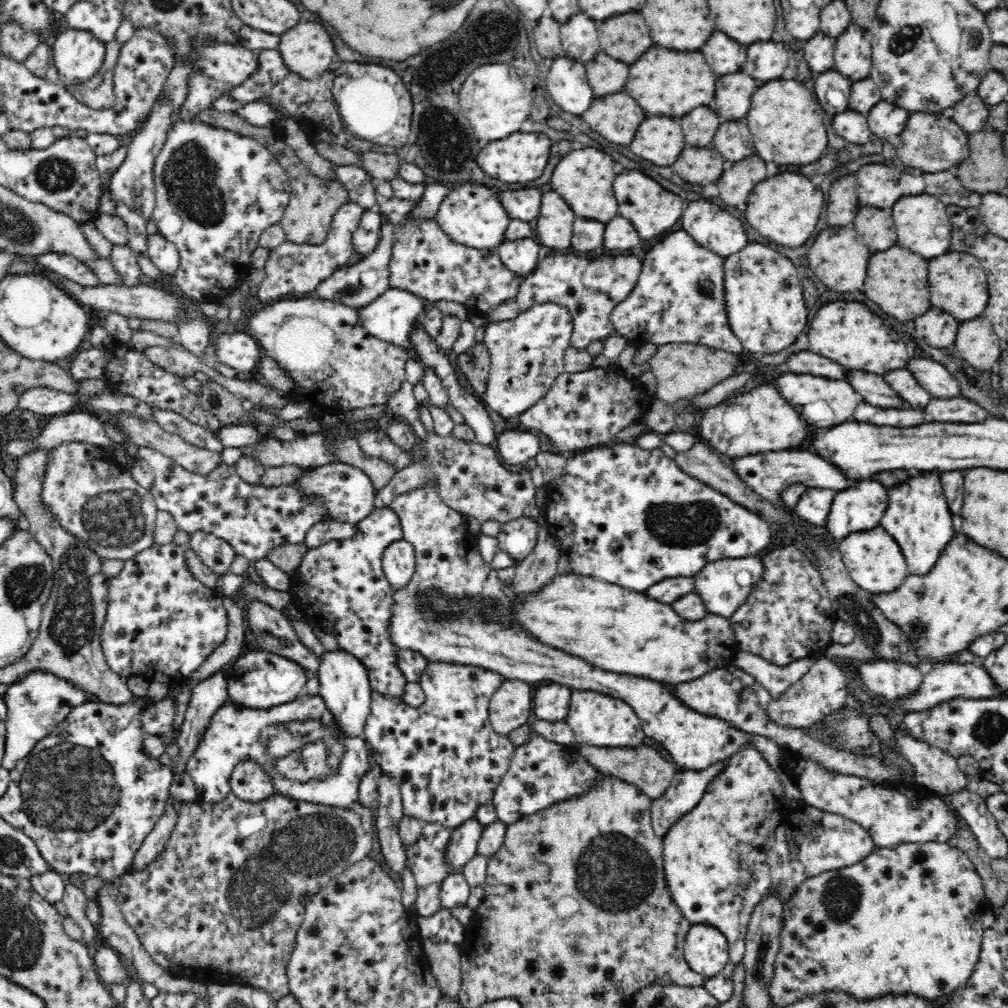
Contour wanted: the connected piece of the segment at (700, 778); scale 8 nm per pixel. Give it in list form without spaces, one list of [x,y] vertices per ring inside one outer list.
[[[718,763],[710,766],[706,771],[679,770],[674,775],[668,790],[660,798],[651,801],[652,826],[658,838],[663,840],[664,835],[676,824],[676,821],[688,814],[699,803],[701,796],[707,791],[712,779],[723,773],[724,770],[728,770],[728,766]]]

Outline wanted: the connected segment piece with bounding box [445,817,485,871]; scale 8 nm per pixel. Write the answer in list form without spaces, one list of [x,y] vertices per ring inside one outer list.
[[[474,817],[453,829],[445,858],[454,870],[463,870],[464,864],[477,855],[484,828],[485,825]]]

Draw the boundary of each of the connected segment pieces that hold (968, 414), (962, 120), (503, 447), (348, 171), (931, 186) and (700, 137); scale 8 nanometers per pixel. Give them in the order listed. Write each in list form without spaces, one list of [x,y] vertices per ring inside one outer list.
[[[964,396],[933,398],[922,408],[928,418],[938,422],[984,422],[988,412],[983,406]]]
[[[976,93],[966,95],[942,113],[957,122],[967,133],[978,132],[988,127],[989,105]]]
[[[525,429],[502,431],[497,436],[497,454],[508,464],[533,463],[534,457],[542,450],[538,436]]]
[[[336,166],[336,179],[347,190],[350,203],[356,203],[365,209],[373,210],[379,201],[375,192],[376,182],[363,168],[352,166]]]
[[[936,172],[936,174],[924,174],[926,190],[932,196],[938,196],[944,204],[958,204],[964,208],[974,208],[981,203],[980,194],[970,192],[960,179],[952,176],[950,172]]]
[[[696,108],[682,118],[686,142],[692,146],[708,146],[720,126],[718,116],[710,108]]]

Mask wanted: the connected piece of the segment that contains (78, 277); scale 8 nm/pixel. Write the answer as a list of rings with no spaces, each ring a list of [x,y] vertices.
[[[46,253],[36,258],[46,271],[59,274],[68,280],[73,280],[82,286],[98,286],[100,284],[96,273],[80,259],[69,254]]]

